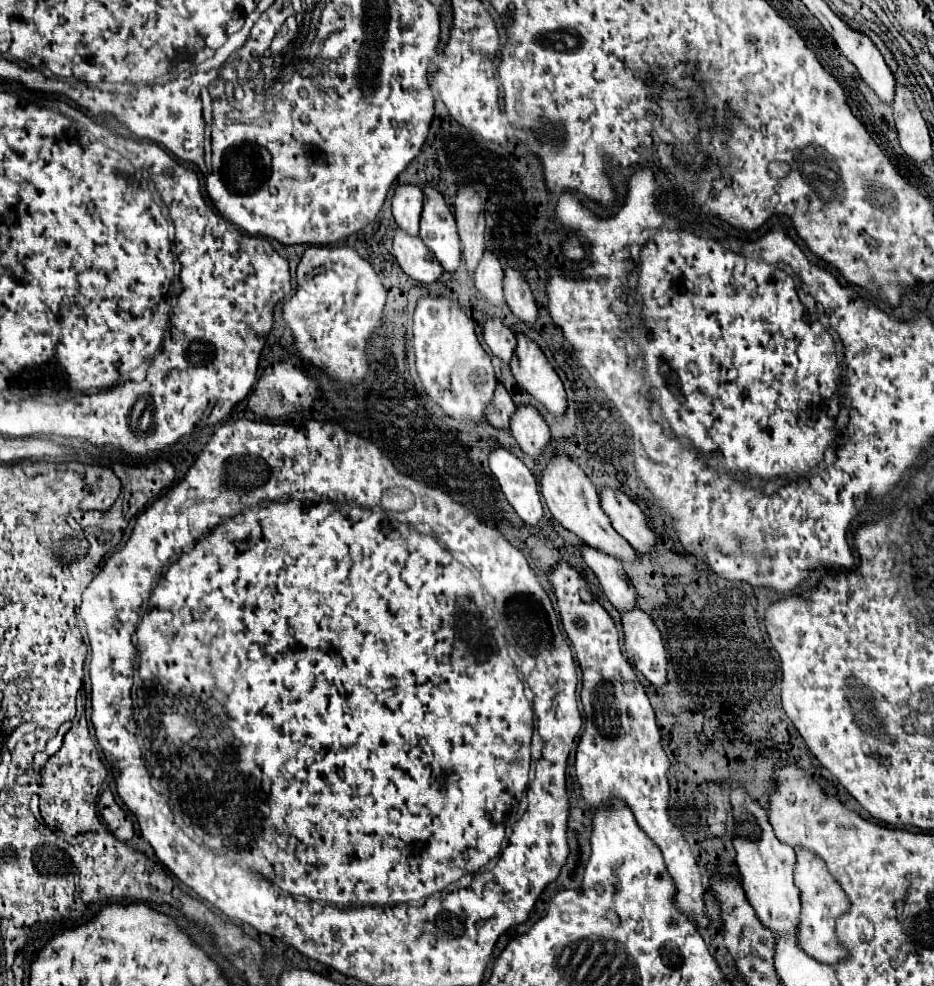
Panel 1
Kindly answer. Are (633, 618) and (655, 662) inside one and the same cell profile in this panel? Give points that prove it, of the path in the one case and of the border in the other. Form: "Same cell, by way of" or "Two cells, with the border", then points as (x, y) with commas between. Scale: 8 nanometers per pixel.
Same cell, by way of (644, 639)

